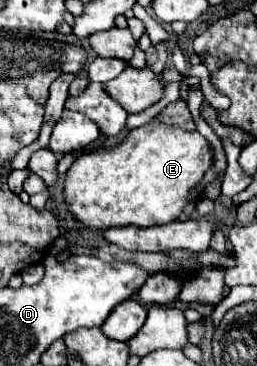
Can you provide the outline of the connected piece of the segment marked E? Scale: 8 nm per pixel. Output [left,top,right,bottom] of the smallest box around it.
[65,121,211,229]

